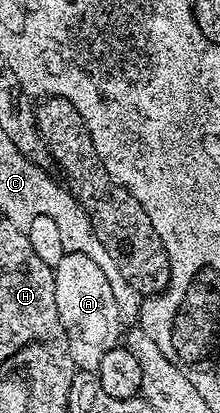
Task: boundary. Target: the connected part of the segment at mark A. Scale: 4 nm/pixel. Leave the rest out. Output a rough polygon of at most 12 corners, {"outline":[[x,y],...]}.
{"outline":[[54,262],[57,315],[76,370],[95,373],[121,341],[97,263]]}

